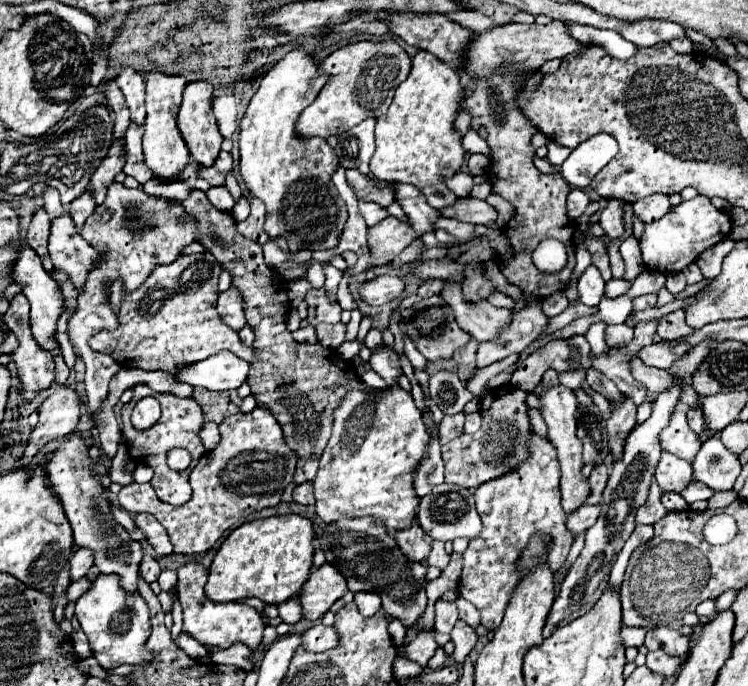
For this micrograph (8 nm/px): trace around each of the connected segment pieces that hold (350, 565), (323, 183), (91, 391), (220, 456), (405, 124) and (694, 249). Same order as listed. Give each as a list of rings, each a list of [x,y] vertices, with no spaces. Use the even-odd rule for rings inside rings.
[[[342,518],[338,524],[318,522],[314,526],[316,542],[324,550],[326,560],[334,564],[348,582],[350,592],[376,592],[382,598],[382,608],[388,616],[400,618],[404,626],[412,626],[426,608],[426,566],[410,562],[402,556],[396,540],[388,534],[382,522]]]
[[[294,46],[280,62],[276,62],[260,82],[260,88],[252,96],[248,110],[240,122],[240,174],[256,198],[266,204],[266,224],[264,230],[268,236],[284,236],[292,252],[300,248],[324,250],[338,244],[338,236],[346,224],[348,212],[344,200],[338,196],[330,176],[338,168],[338,156],[334,148],[324,138],[304,138],[296,134],[296,120],[300,112],[318,96],[322,86],[328,82],[328,76],[320,72],[314,56],[306,54],[302,46]]]
[[[114,182],[108,188],[106,200],[94,210],[94,214],[82,226],[82,238],[100,254],[100,260],[94,260],[94,268],[88,272],[82,292],[76,298],[76,310],[68,318],[68,338],[70,344],[80,352],[86,364],[86,398],[90,416],[96,418],[98,408],[106,400],[108,382],[120,370],[120,364],[110,356],[102,356],[88,348],[88,340],[102,330],[118,328],[118,314],[112,310],[108,284],[122,278],[122,292],[130,294],[144,284],[150,272],[160,264],[172,264],[184,246],[196,242],[198,222],[186,214],[184,206],[176,200],[164,200],[146,194],[142,188],[126,188],[124,184]]]
[[[256,406],[248,414],[234,414],[220,426],[220,444],[206,452],[190,472],[192,498],[174,508],[164,508],[156,514],[158,522],[168,530],[176,554],[200,554],[210,550],[224,530],[240,524],[248,514],[278,506],[284,488],[292,482],[298,456],[288,448],[284,432],[268,408]],[[212,460],[224,460],[220,466]]]
[[[418,50],[412,58],[412,70],[396,88],[388,112],[376,120],[376,152],[370,160],[374,178],[382,182],[414,184],[422,190],[428,204],[438,210],[452,206],[458,196],[454,196],[440,178],[454,176],[466,156],[462,134],[454,128],[462,96],[464,86],[458,72],[430,52]]]
[[[696,196],[692,200],[686,200],[678,206],[674,206],[668,214],[664,214],[660,220],[644,224],[644,234],[640,238],[640,250],[642,250],[642,262],[650,270],[656,270],[660,274],[672,274],[682,272],[688,264],[692,264],[706,248],[714,246],[716,242],[724,240],[732,230],[730,216],[722,210],[718,210],[710,198]]]

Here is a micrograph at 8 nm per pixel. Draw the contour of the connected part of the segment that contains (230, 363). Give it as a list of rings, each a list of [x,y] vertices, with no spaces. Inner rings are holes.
[[[218,352],[198,364],[182,368],[176,378],[206,390],[234,390],[248,376],[248,362],[232,352]]]

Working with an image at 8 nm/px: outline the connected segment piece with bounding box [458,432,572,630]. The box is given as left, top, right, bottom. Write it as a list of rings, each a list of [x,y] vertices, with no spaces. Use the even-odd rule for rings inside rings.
[[[530,432],[526,440],[526,450],[530,452],[530,456],[520,462],[518,468],[502,474],[500,478],[480,484],[474,492],[476,508],[484,528],[462,554],[464,568],[458,592],[462,598],[478,608],[482,616],[482,626],[488,630],[498,628],[498,624],[502,622],[506,600],[510,600],[510,592],[518,582],[516,560],[528,538],[534,532],[542,532],[552,538],[546,560],[554,572],[564,564],[572,546],[572,536],[564,526],[566,514],[560,506],[560,464],[556,460],[556,448],[550,440]]]

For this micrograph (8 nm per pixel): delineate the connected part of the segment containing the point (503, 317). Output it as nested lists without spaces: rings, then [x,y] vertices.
[[[446,280],[440,296],[452,306],[460,328],[470,332],[478,342],[492,340],[492,336],[496,336],[510,320],[510,310],[496,308],[488,300],[480,302],[464,300],[462,284],[458,282]]]

